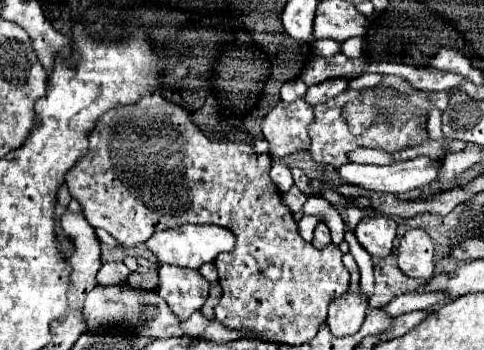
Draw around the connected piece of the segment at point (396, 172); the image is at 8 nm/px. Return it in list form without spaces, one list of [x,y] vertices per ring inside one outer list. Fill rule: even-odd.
[[[416,157],[404,163],[394,165],[356,165],[346,163],[336,169],[336,175],[350,185],[364,187],[368,191],[382,191],[382,193],[406,193],[410,189],[424,189],[428,187],[436,175],[440,165],[434,165],[430,157]]]

